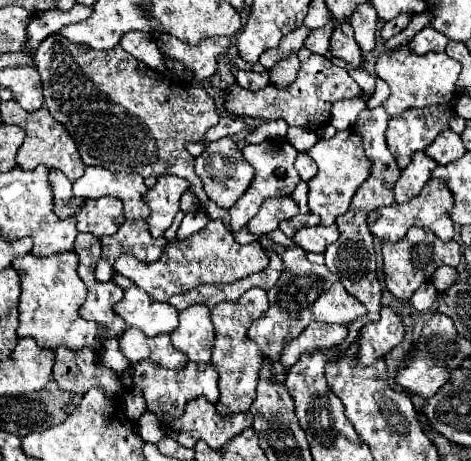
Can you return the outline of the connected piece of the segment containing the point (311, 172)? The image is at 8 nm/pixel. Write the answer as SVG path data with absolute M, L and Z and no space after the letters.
M300 153L296 159L296 171L300 173L302 181L310 181L316 175L316 163L308 155Z

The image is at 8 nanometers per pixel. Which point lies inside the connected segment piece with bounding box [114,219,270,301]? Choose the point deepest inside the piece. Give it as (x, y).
(212, 256)

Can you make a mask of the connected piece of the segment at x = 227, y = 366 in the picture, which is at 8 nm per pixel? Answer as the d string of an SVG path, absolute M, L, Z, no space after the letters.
M252 287L238 301L220 303L210 311L212 323L216 327L216 341L214 341L214 349L212 349L212 365L216 367L216 371L220 375L220 381L218 381L220 401L216 405L218 413L228 415L228 413L246 411L252 405L252 401L256 399L256 379L258 379L258 369L262 365L262 353L256 347L256 343L252 343L246 337L246 331L248 331L250 323L254 319L258 319L266 309L268 309L266 291Z

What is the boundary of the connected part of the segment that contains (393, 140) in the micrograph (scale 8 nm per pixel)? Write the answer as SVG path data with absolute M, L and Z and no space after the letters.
M430 105L424 109L408 109L400 117L392 117L386 131L386 143L398 167L406 169L412 153L426 149L436 135L450 129L448 121L452 115L454 109L450 105Z

